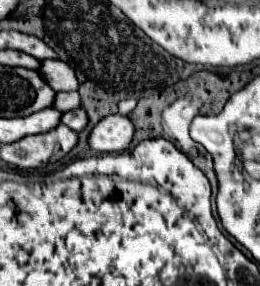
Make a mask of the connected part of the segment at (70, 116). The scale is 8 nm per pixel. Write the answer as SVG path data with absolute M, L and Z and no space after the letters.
M76 108L76 110L64 112L64 116L62 116L62 124L66 124L68 128L72 128L72 130L76 130L76 132L84 130L84 126L88 124L86 110L84 110L84 108Z

